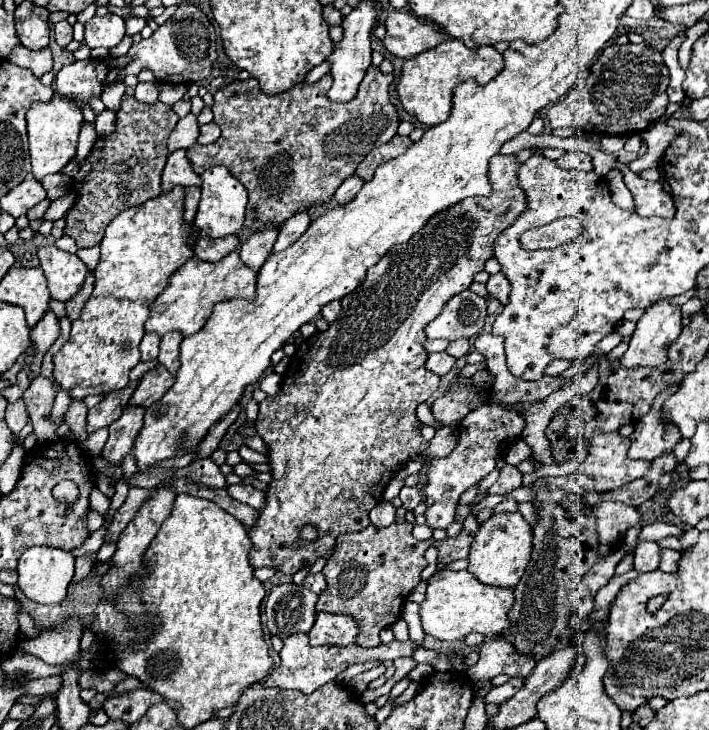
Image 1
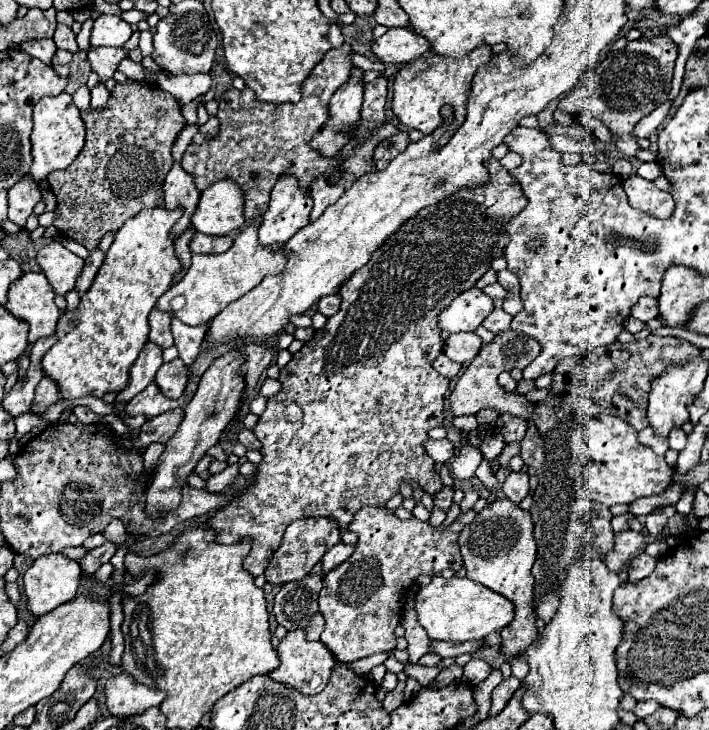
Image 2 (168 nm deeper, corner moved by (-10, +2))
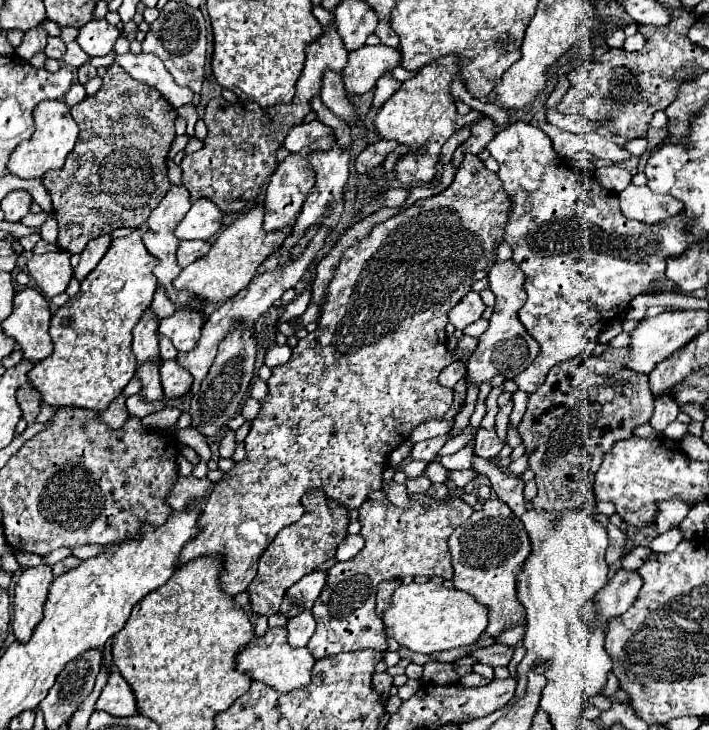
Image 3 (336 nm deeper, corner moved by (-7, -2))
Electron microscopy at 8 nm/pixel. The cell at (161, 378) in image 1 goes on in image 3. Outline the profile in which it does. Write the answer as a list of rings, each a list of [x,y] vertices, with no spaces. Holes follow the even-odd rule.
[[[165,360],[161,362],[161,382],[167,398],[179,398],[189,392],[193,376],[185,368],[181,368],[175,360]]]

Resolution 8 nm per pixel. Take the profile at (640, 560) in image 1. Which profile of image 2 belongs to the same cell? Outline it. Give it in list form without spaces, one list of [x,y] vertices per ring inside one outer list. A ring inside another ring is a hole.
[[[638,554],[632,562],[630,562],[630,568],[628,568],[628,580],[630,582],[636,582],[636,580],[642,580],[646,576],[650,576],[652,568],[656,568],[656,560],[658,558],[652,558],[648,554]]]

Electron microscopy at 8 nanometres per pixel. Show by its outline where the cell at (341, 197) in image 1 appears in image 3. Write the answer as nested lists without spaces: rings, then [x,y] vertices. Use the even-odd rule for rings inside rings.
[[[325,72],[325,80],[323,80],[323,88],[319,96],[333,114],[345,118],[347,122],[355,122],[355,118],[359,116],[359,110],[345,96],[343,82],[337,72]]]

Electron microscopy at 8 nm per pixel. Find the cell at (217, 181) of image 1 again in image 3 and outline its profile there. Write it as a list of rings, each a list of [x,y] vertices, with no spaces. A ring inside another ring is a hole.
[[[207,198],[193,202],[191,210],[177,224],[175,236],[179,240],[209,240],[223,226],[221,210]]]

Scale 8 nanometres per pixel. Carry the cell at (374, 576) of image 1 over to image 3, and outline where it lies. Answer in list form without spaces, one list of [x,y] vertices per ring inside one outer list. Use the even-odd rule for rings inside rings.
[[[409,496],[409,506],[399,508],[391,502],[367,500],[359,508],[361,536],[367,540],[365,548],[347,562],[335,562],[327,570],[327,584],[315,600],[313,616],[317,630],[307,642],[313,658],[325,658],[341,652],[363,648],[387,650],[387,636],[381,618],[375,614],[375,594],[381,580],[395,580],[405,576],[443,576],[453,578],[451,554],[447,538],[473,514],[473,508],[461,498],[433,500],[429,496]]]

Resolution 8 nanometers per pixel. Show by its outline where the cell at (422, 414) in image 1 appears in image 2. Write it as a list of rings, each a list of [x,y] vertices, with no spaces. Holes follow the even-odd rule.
[[[460,416],[460,418],[454,418],[452,424],[454,424],[454,428],[458,428],[458,430],[462,430],[462,432],[470,432],[470,430],[478,428],[476,416]]]

